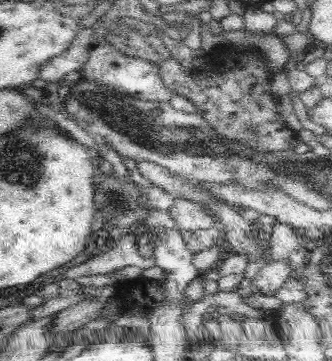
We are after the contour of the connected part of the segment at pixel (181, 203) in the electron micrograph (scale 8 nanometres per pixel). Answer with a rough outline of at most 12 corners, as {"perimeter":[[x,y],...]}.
{"perimeter":[[180,197],[167,210],[178,228],[218,226],[199,204]]}

